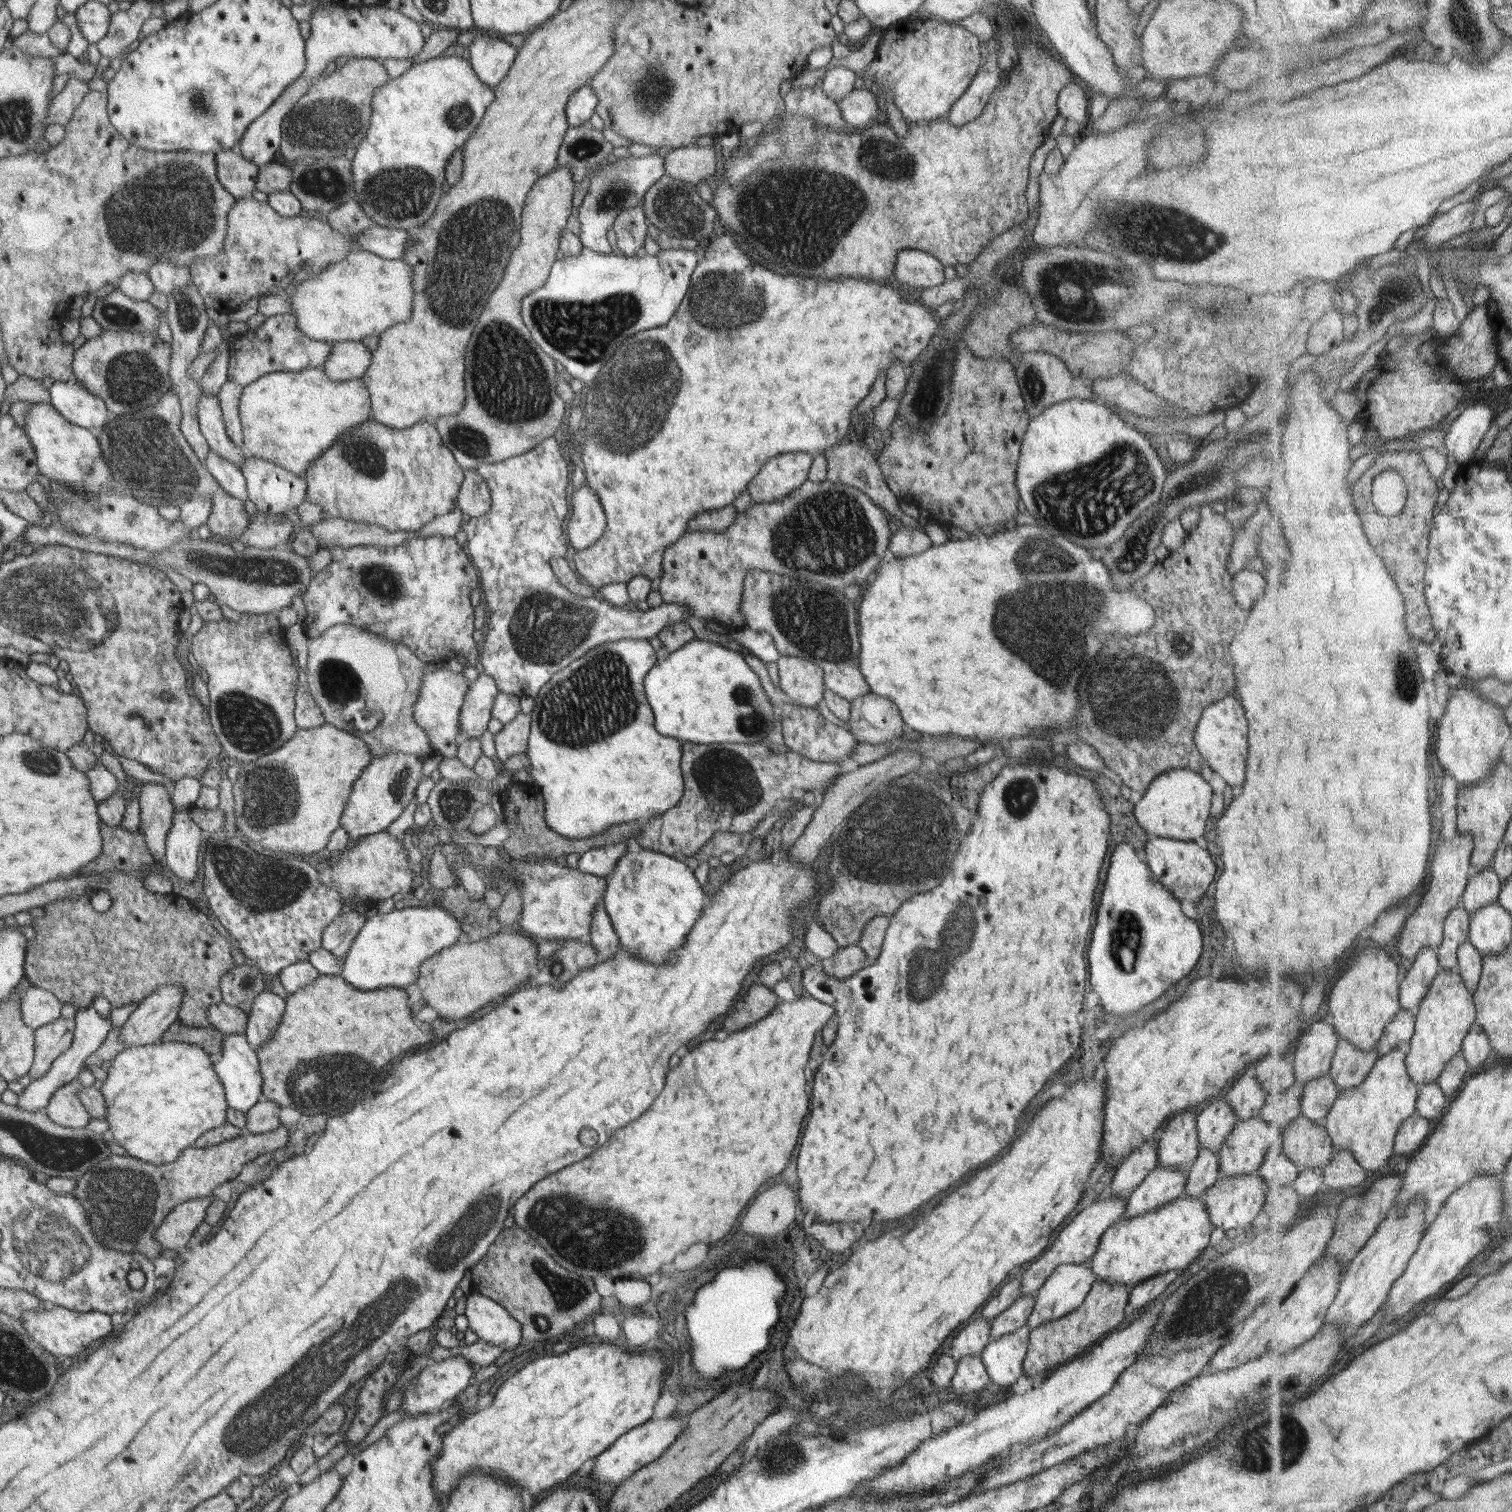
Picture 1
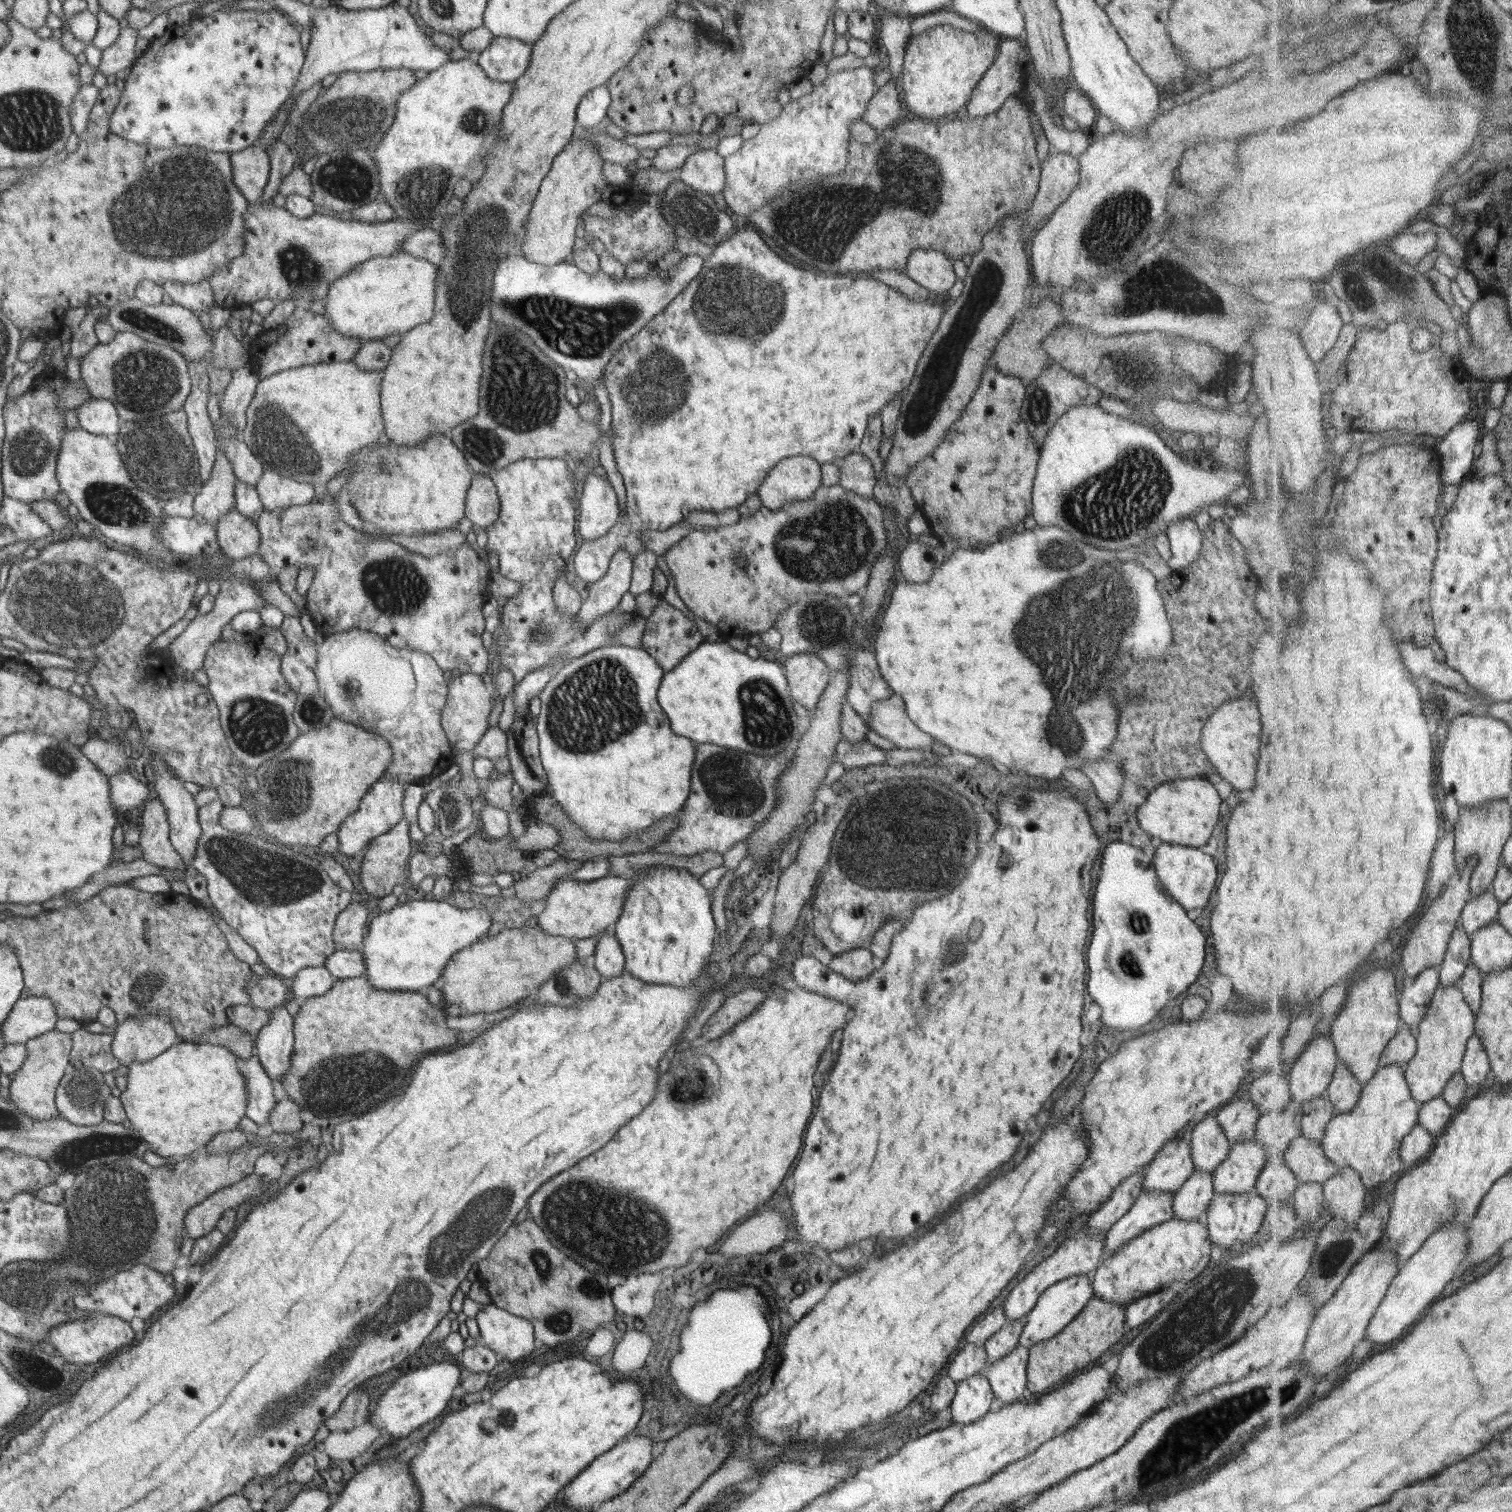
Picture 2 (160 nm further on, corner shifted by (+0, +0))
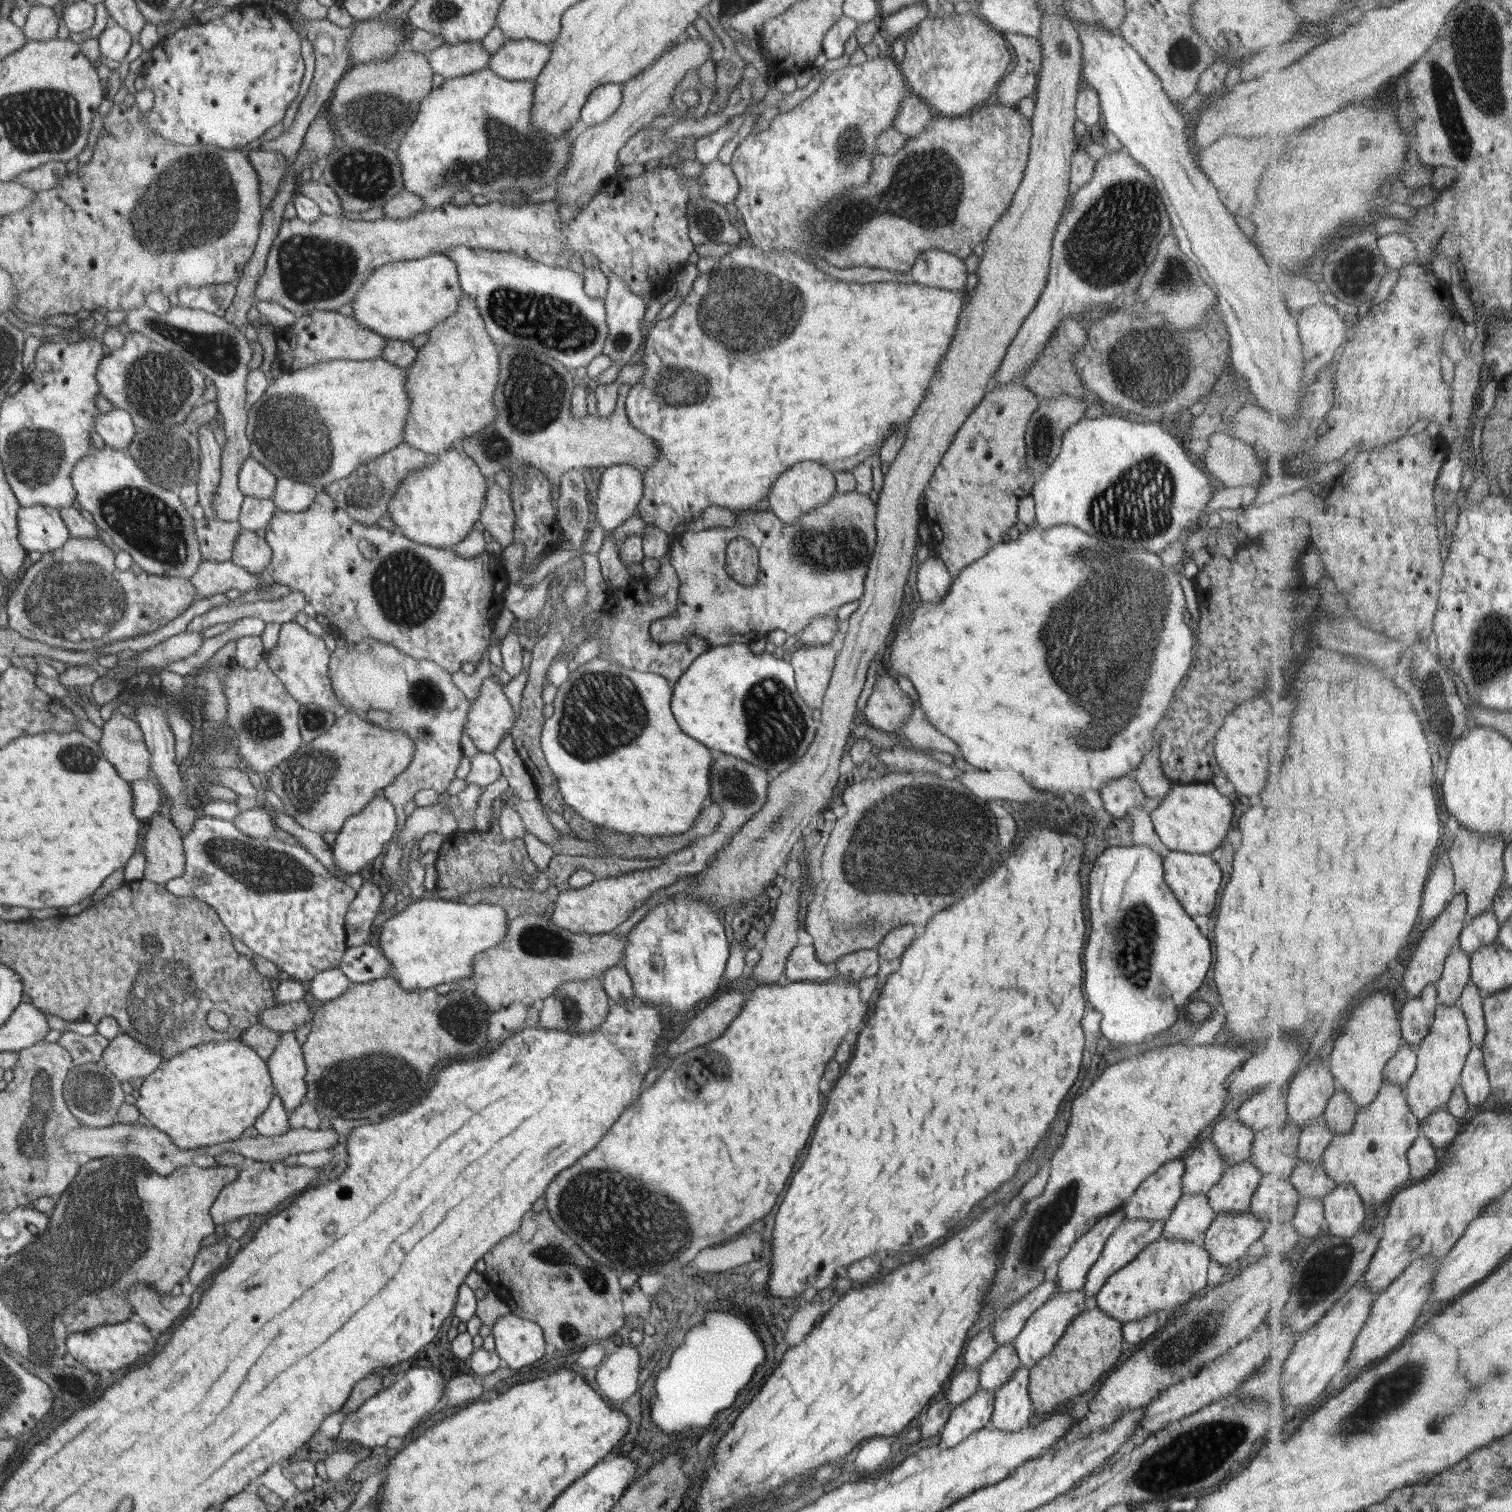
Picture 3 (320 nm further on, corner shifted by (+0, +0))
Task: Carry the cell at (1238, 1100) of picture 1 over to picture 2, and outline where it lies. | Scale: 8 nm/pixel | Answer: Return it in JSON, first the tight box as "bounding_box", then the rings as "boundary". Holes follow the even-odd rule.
{"bounding_box":[1214,1091,1260,1146],"boundary":[[[1244,1091],[1239,1100],[1222,1106],[1214,1115],[1231,1146],[1255,1137],[1260,1112]]]}

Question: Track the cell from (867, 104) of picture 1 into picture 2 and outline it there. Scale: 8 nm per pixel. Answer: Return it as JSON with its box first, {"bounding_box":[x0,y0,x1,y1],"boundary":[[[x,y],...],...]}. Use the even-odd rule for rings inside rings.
{"bounding_box":[862,78,910,131],"boundary":[[[898,78],[884,79],[863,114],[862,120],[879,131],[894,128],[906,117],[910,117],[897,91]]]}

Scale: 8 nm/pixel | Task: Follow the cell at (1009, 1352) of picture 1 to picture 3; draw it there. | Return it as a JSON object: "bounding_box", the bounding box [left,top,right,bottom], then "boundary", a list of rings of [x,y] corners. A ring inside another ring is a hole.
{"bounding_box":[991,1363,1033,1432],"boundary":[[[1020,1363],[1013,1377],[994,1392],[991,1426],[1006,1432],[1026,1427],[1033,1416],[1029,1395],[1029,1369]]]}

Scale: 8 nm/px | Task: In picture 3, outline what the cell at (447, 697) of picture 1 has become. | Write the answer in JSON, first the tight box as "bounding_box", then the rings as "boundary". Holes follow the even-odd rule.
{"bounding_box":[466,679,518,753],"boundary":[[[491,679],[482,682],[480,695],[471,704],[466,715],[466,732],[475,747],[485,753],[492,753],[503,736],[515,726],[518,711],[515,711],[506,698],[503,687]]]}

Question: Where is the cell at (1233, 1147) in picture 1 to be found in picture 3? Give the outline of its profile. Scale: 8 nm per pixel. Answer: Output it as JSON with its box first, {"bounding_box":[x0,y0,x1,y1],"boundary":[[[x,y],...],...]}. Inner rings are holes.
{"bounding_box":[1207,1160,1261,1216],"boundary":[[[1250,1160],[1236,1162],[1234,1166],[1225,1169],[1222,1179],[1207,1193],[1215,1216],[1219,1212],[1249,1211],[1261,1179],[1261,1170]]]}

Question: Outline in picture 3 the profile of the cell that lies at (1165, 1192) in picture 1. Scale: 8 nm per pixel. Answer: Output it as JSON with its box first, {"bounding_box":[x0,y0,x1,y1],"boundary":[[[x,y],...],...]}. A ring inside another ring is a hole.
{"bounding_box":[1082,1218,1166,1303],"boundary":[[[1145,1218],[1144,1220],[1124,1219],[1123,1223],[1109,1236],[1109,1239],[1104,1245],[1102,1254],[1100,1254],[1096,1263],[1094,1263],[1092,1268],[1088,1271],[1086,1282],[1082,1289],[1085,1297],[1088,1298],[1091,1303],[1094,1303],[1095,1296],[1100,1292],[1100,1289],[1106,1284],[1106,1281],[1112,1274],[1132,1263],[1140,1252],[1149,1244],[1152,1244],[1157,1238],[1161,1237],[1165,1222],[1166,1220],[1149,1220],[1149,1218]]]}

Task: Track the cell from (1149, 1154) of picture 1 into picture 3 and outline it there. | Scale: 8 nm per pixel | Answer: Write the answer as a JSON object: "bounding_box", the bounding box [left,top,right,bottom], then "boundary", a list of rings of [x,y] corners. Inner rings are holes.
{"bounding_box":[1053,1205,1125,1292],"boundary":[[[1125,1205],[1101,1218],[1086,1234],[1072,1245],[1066,1257],[1053,1269],[1057,1277],[1057,1292],[1080,1290],[1086,1282],[1088,1271],[1102,1254],[1109,1236],[1123,1223]]]}

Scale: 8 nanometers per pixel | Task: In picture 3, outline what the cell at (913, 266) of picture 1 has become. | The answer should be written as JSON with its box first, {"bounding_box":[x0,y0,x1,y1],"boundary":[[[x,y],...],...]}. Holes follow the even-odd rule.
{"bounding_box":[911,250,966,291],"boundary":[[[926,250],[911,268],[913,280],[924,286],[960,291],[966,284],[964,260],[948,251]]]}

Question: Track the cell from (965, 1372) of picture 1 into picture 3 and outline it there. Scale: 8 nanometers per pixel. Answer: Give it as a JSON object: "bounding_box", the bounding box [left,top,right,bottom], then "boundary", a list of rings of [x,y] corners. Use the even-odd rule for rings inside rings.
{"bounding_box":[939,1387,994,1448],"boundary":[[[979,1387],[974,1396],[952,1409],[939,1434],[939,1444],[945,1448],[958,1446],[965,1438],[987,1426],[991,1422],[994,1401],[994,1393]]]}

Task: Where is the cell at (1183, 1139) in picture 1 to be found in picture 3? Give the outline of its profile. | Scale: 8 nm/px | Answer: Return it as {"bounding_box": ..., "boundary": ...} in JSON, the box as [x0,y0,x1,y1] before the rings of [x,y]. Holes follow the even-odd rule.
{"bounding_box":[1124,1159,1185,1220],"boundary":[[[1174,1159],[1163,1164],[1124,1204],[1125,1220],[1167,1220],[1183,1195],[1185,1162]]]}

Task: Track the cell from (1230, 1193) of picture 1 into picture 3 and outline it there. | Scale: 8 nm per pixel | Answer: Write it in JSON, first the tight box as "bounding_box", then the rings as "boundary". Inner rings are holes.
{"bounding_box":[1203,1211,1265,1267],"boundary":[[[1251,1211],[1245,1212],[1219,1212],[1205,1232],[1203,1247],[1210,1255],[1210,1261],[1218,1261],[1222,1267],[1234,1261],[1246,1262],[1258,1249],[1259,1241],[1265,1231],[1265,1222]]]}

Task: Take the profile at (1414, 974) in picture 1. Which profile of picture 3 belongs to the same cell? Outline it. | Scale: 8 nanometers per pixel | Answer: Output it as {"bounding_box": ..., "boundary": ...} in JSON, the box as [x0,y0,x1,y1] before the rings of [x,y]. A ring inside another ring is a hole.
{"bounding_box":[1402,984,1443,1047],"boundary":[[[1432,984],[1422,996],[1413,997],[1404,1005],[1402,1022],[1408,1043],[1418,1047],[1432,1034],[1441,1004],[1443,1004],[1443,1000],[1440,991],[1436,984]]]}

